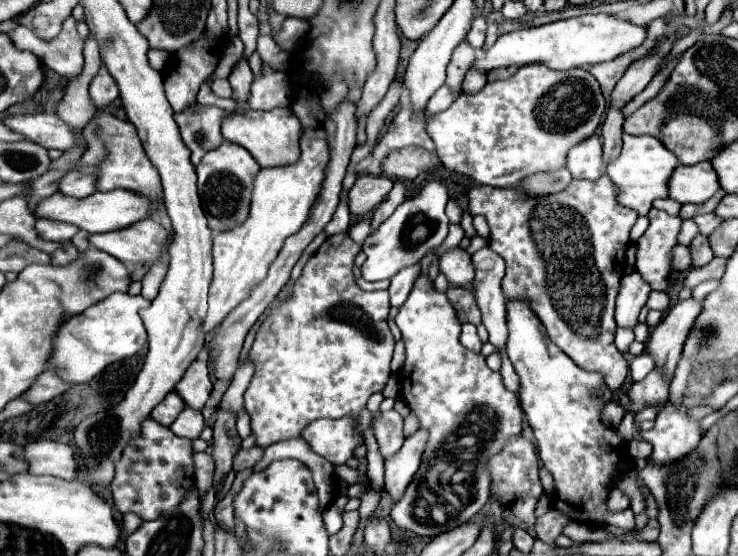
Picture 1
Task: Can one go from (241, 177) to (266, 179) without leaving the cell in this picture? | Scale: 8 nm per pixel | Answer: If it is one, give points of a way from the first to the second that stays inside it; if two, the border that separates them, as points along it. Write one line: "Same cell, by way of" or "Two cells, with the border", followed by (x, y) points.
Two cells, with the border (212, 235), (235, 229), (246, 221), (250, 214), (253, 182), (261, 168)

